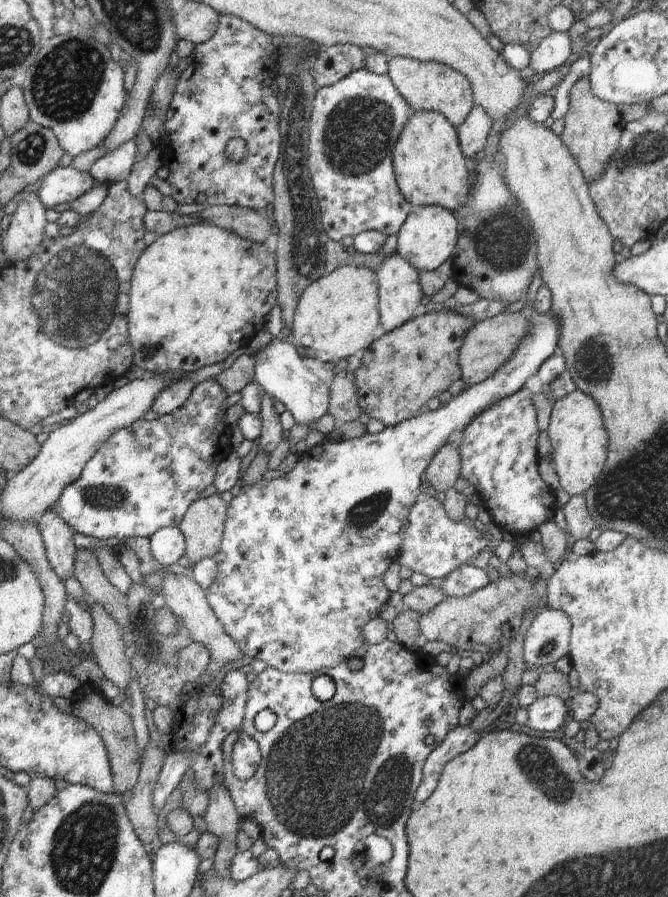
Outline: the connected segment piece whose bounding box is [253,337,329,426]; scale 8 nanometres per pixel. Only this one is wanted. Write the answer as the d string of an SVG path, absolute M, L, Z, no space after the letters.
M278 337L264 346L256 356L253 380L274 401L282 402L298 424L314 425L324 416L329 416L329 388L302 363L302 357L291 343Z

